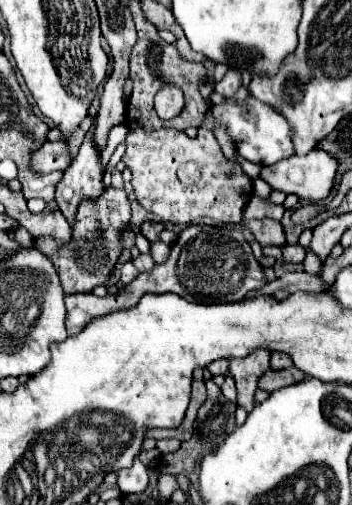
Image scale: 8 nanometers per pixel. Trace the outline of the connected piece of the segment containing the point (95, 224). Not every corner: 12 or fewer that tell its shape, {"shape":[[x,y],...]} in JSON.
{"shape":[[105,188],[81,202],[67,246],[37,238],[65,294],[105,286],[131,206]]}

